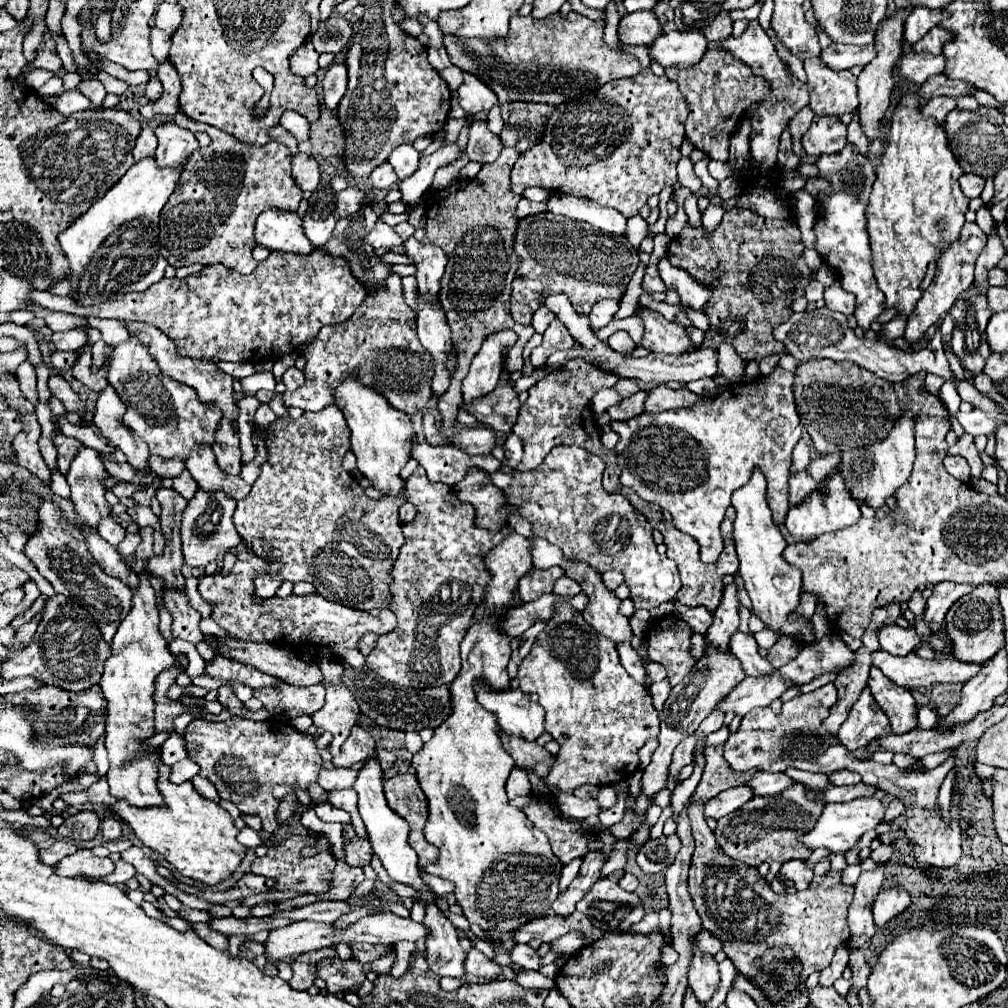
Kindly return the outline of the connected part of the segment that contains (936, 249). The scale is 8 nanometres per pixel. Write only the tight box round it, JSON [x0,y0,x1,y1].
[867,94,969,316]

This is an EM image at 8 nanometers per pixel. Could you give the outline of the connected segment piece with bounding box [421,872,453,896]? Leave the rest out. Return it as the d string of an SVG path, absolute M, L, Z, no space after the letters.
M423 872L421 880L425 880L425 886L431 888L433 894L437 894L437 896L447 896L447 894L453 892L453 884L449 884L449 880L441 880L439 876Z

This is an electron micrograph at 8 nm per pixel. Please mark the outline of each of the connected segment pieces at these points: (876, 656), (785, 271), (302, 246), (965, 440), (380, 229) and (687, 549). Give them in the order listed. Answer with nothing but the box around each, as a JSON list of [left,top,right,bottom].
[[871,650,981,688],[667,208,809,360],[255,208,313,254],[947,434,983,478],[367,222,403,248],[663,508,737,612]]

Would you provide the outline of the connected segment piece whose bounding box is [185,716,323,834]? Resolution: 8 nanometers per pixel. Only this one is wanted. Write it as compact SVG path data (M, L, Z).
M233 716L227 722L193 720L187 726L185 740L187 740L189 758L201 766L199 774L215 784L221 798L235 802L237 808L241 810L241 814L259 816L269 834L275 834L281 828L281 824L277 822L277 810L279 810L281 798L285 798L289 792L293 792L295 786L301 786L301 790L309 792L309 784L317 782L317 776L323 770L323 760L317 752L313 736L307 732L295 730L289 722L283 722L279 718L265 720L265 722L245 720L239 716Z

